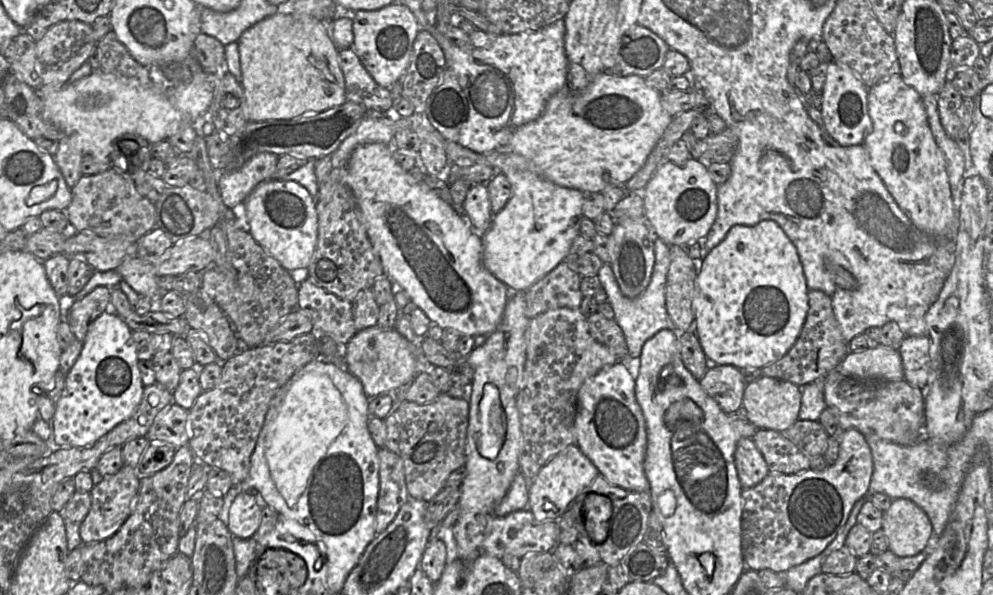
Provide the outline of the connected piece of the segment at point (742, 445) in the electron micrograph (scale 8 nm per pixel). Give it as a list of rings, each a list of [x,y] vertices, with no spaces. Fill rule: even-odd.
[[[741,438],[737,442],[734,461],[742,488],[757,485],[769,473],[766,461],[752,438]]]

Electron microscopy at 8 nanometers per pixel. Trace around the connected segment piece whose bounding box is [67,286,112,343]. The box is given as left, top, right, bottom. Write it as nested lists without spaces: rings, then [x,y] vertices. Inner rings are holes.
[[[98,286],[84,298],[68,301],[67,321],[76,339],[85,340],[90,325],[105,311],[111,308],[111,289]]]

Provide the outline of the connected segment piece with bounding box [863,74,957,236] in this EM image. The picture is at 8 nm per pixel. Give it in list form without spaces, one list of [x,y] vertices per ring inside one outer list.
[[[894,74],[868,88],[867,105],[871,129],[863,145],[871,165],[896,203],[912,223],[924,233],[930,236],[945,236],[949,232],[954,232],[956,236],[957,211],[953,204],[946,162],[930,129],[923,96],[906,84],[900,74]]]

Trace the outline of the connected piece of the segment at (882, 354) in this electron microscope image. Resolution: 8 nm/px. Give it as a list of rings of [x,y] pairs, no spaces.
[[[869,342],[869,348],[861,352],[849,351],[836,369],[863,381],[892,382],[904,379],[899,351],[877,342]]]

